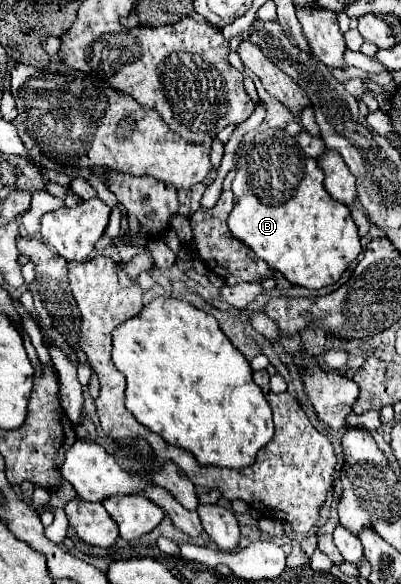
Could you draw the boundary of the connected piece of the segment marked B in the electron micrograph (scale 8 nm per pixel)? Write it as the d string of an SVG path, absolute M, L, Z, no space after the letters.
M283 129L255 133L255 137L243 143L237 151L237 175L233 179L235 207L229 215L229 231L235 239L251 247L273 271L279 271L289 283L305 289L333 285L345 273L347 265L361 253L357 225L351 219L349 209L325 191L323 179L325 175L315 159L303 155L295 139Z

